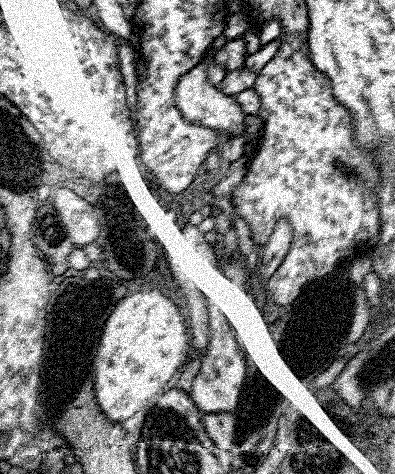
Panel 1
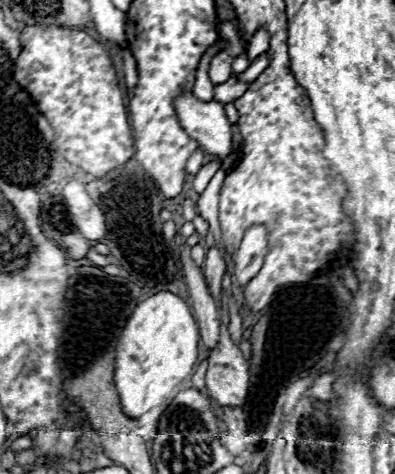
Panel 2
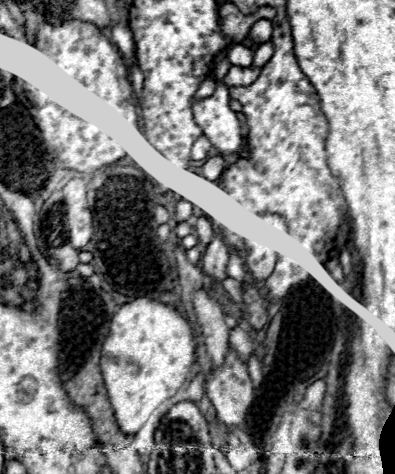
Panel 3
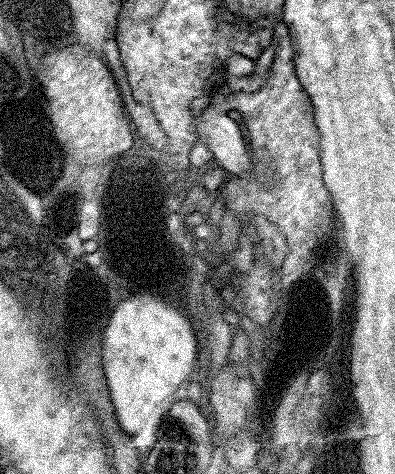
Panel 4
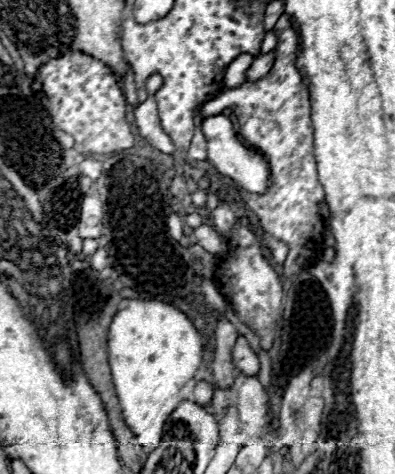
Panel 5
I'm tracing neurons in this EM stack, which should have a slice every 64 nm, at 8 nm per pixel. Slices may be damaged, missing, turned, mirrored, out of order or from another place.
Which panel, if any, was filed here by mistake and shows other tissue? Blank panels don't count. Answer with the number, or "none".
none

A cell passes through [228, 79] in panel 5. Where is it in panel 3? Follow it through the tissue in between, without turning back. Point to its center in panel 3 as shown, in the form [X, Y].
[239, 56]

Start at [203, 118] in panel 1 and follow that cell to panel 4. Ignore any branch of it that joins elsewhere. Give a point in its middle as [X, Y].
[221, 132]

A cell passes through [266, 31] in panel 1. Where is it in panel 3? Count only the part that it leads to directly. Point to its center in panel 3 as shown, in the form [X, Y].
[260, 33]

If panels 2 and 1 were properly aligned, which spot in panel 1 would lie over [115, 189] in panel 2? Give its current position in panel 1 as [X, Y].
[109, 189]

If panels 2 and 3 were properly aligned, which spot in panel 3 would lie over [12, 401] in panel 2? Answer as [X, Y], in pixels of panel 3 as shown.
[9, 423]

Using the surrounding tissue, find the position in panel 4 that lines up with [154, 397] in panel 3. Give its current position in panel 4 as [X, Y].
[155, 393]

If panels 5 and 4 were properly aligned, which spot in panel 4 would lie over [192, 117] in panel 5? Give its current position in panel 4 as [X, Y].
[193, 118]

